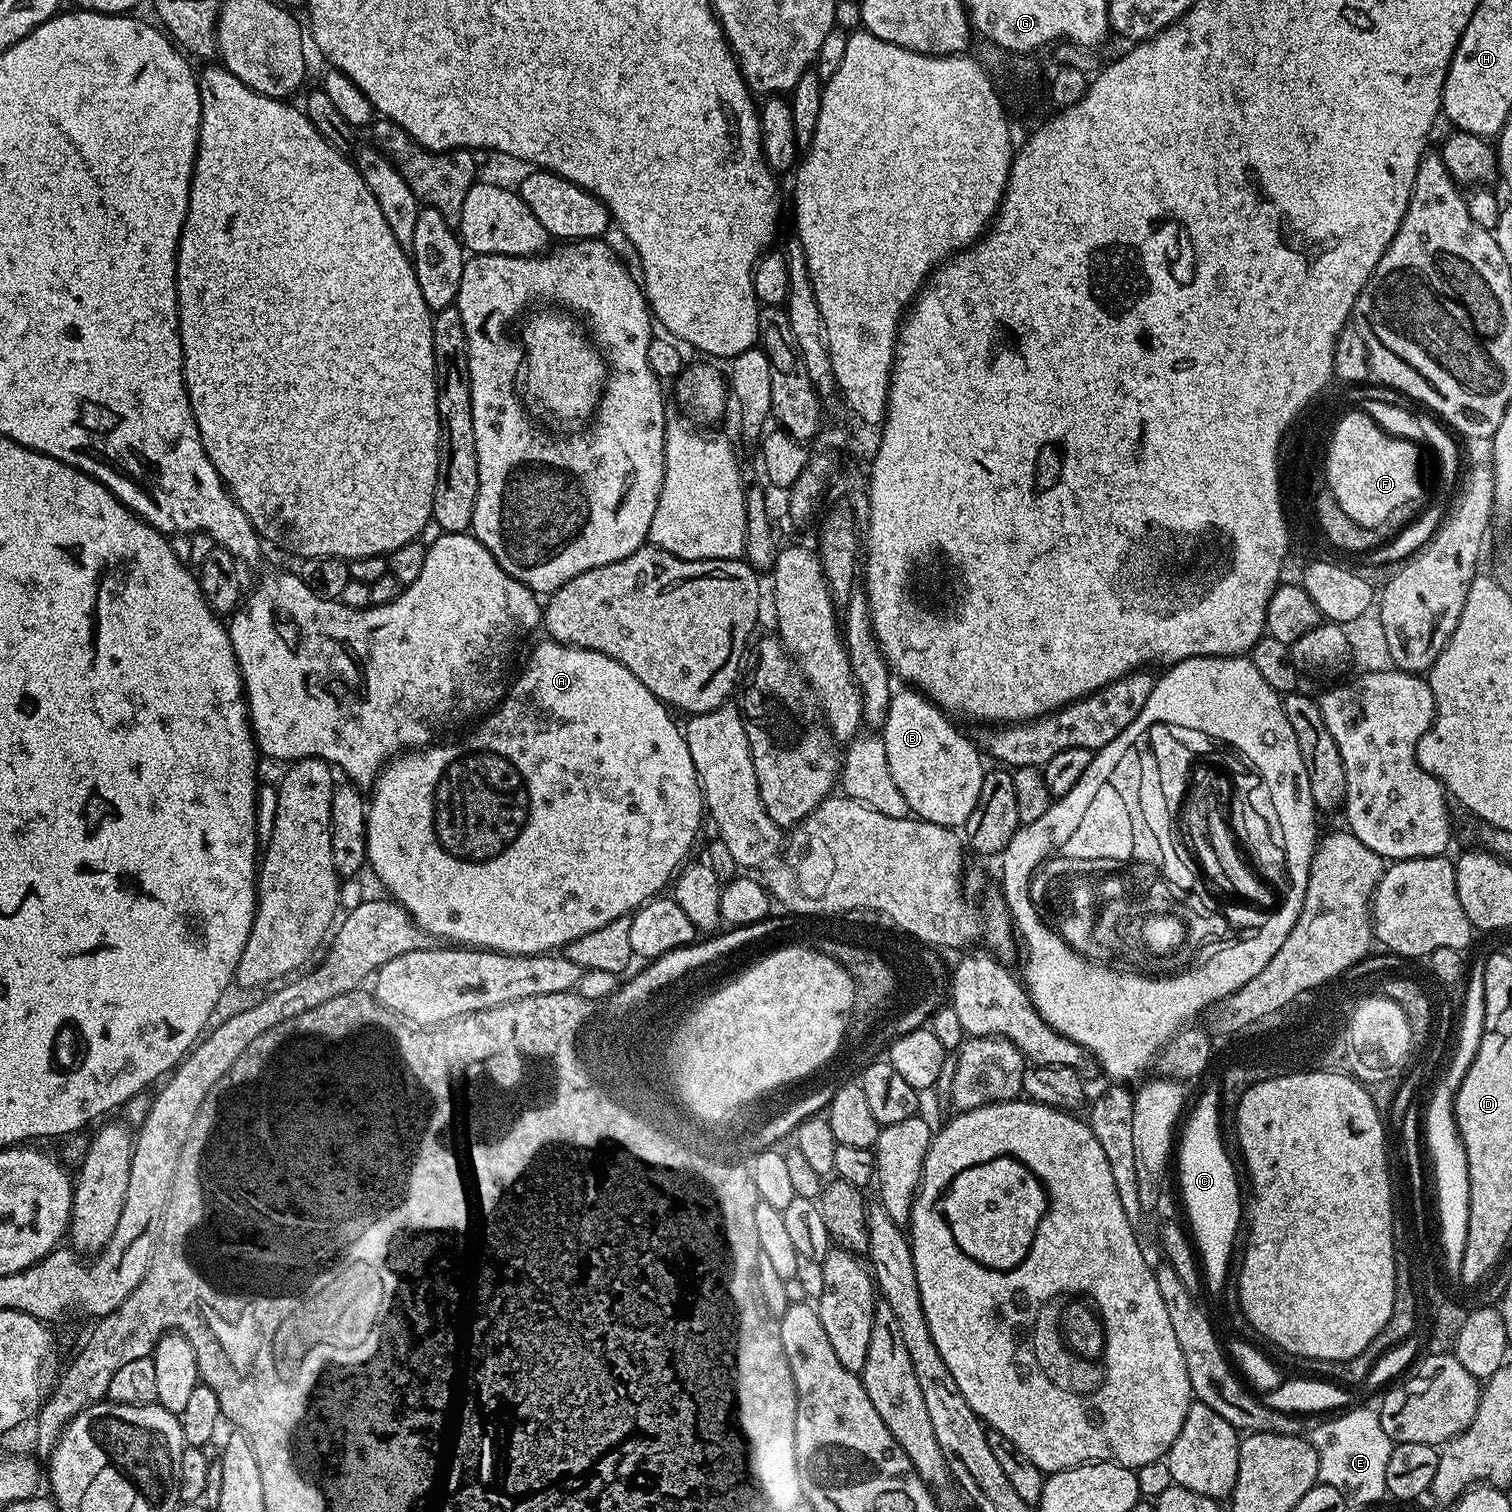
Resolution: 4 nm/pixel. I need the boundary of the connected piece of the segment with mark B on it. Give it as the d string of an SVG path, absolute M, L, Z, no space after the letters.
M905 689L891 695L889 710L880 729L892 779L917 819L944 828L963 827L973 813L982 788L986 768L982 766L981 751L929 697L917 689Z

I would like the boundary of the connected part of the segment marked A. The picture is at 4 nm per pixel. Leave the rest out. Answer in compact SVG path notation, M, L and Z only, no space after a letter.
M544 638L544 641L529 654L528 661L525 662L524 669L520 672L520 677L513 684L511 681L510 687L505 691L504 698L500 701L498 707L489 712L483 722L477 723L475 725L477 728L465 740L460 740L457 744L433 743L423 750L409 751L407 753L408 760L393 759L376 777L374 787L370 792L372 800L370 796L367 801L367 867L370 870L372 868L373 874L380 879L381 886L388 891L385 893L409 912L418 927L428 931L429 934L441 941L451 942L456 946L471 946L494 952L509 952L519 956L536 956L539 952L552 954L557 950L563 950L568 943L574 942L575 939L582 938L583 935L590 934L591 931L598 930L599 927L614 922L616 918L635 913L641 904L647 904L657 894L663 893L669 881L677 875L681 865L689 859L688 851L691 850L692 843L695 842L696 835L700 832L700 819L705 819L706 809L704 807L704 794L700 790L700 779L696 777L694 762L690 758L688 744L684 741L684 733L681 725L679 723L676 725L672 721L671 714L673 715L669 705L658 699L646 686L642 686L642 682L638 682L638 678L634 674L630 674L630 670L626 670L626 666L622 666L622 662L618 662L601 652L586 650L585 648L571 648L568 644L560 644L557 640Z

